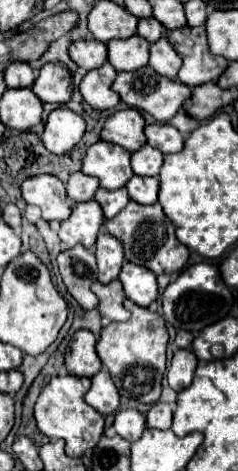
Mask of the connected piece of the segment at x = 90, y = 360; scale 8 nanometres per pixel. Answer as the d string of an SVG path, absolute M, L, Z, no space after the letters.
M87 329L75 331L65 353L65 367L69 375L93 377L101 369L101 359L95 353L95 335Z

